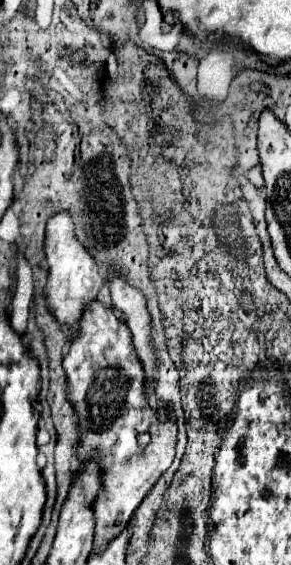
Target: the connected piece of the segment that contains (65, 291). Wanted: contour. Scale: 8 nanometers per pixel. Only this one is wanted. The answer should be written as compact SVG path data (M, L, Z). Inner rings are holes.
M55 214L47 222L47 238L45 238L45 258L49 264L49 276L45 284L45 300L49 312L57 316L57 322L67 328L67 340L73 340L79 332L79 320L85 308L97 298L99 288L103 286L103 276L99 266L91 258L91 254L81 246L73 232L73 220L69 214Z

